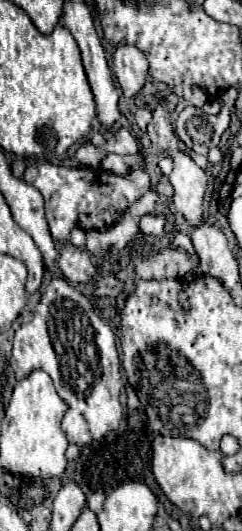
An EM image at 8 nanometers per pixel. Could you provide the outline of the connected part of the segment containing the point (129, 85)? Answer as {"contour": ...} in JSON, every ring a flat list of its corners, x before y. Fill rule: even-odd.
{"contour":[[119,43,111,53,111,69,121,85,121,91,127,99,141,93,141,87,147,79,147,57,135,45]]}

